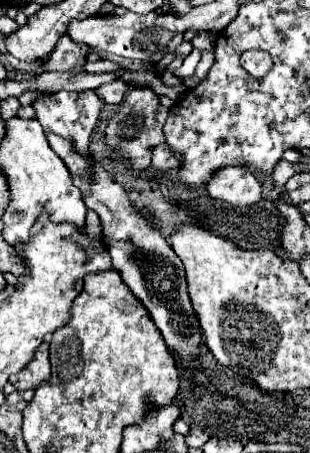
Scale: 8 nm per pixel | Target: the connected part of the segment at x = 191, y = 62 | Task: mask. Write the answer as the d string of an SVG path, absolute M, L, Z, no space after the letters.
M195 48L195 50L193 50L193 52L183 60L181 68L175 70L175 76L179 76L179 78L193 76L193 74L195 74L195 68L197 68L197 64L199 64L199 60L201 60L201 52Z

